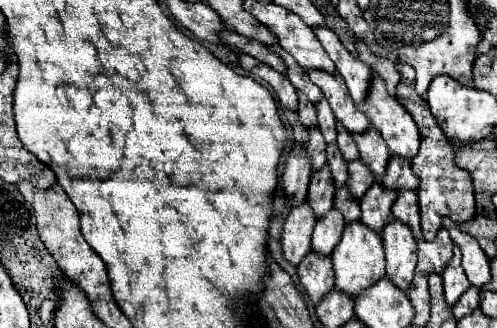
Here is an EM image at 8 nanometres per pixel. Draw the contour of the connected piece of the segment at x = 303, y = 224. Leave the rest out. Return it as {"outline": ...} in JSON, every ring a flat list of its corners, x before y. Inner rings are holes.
{"outline":[[306,203,292,209,290,215,286,217,282,229,282,251,290,265,298,267,306,253,310,253,310,237,314,225,316,225,314,215,310,213,310,207]]}

